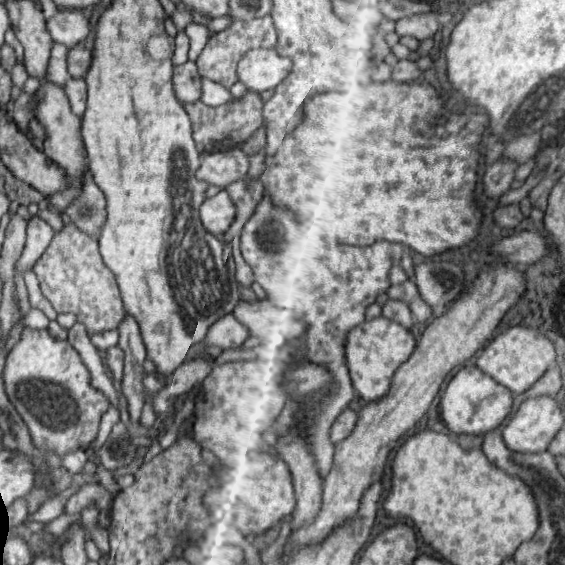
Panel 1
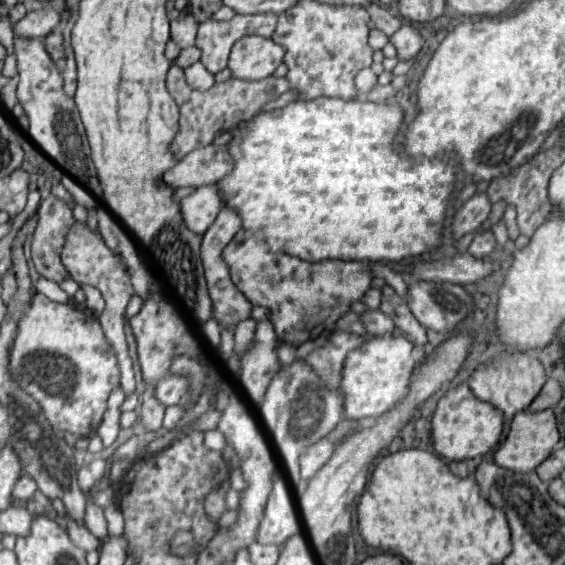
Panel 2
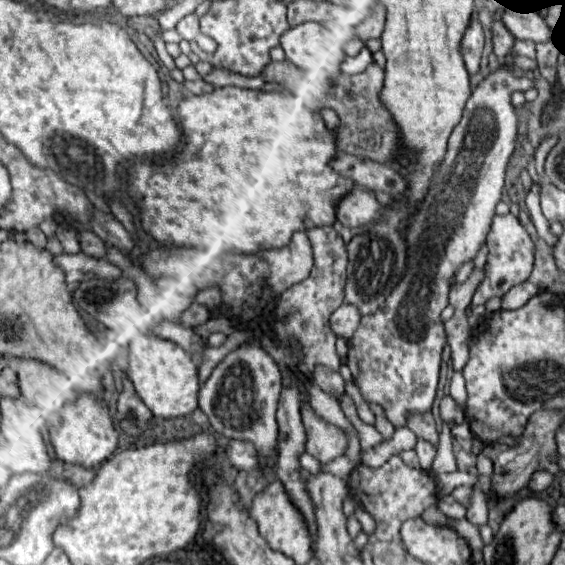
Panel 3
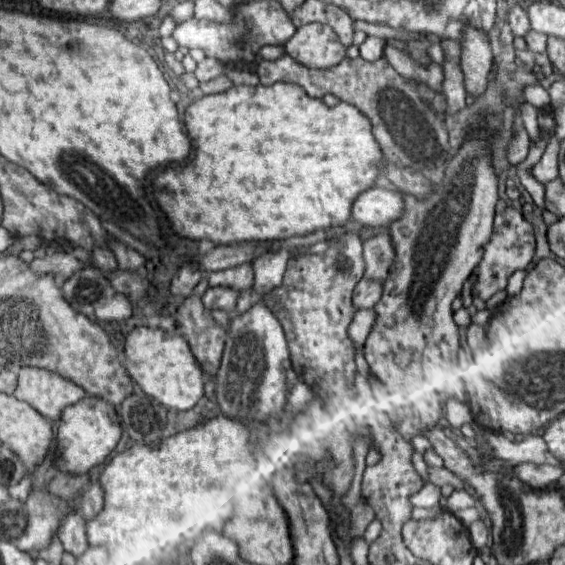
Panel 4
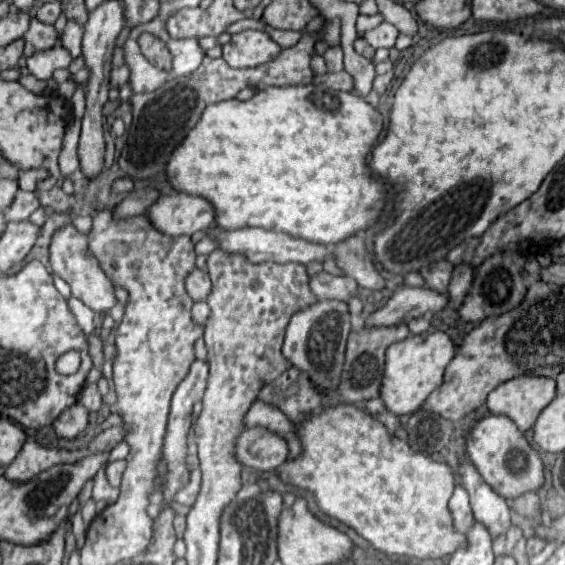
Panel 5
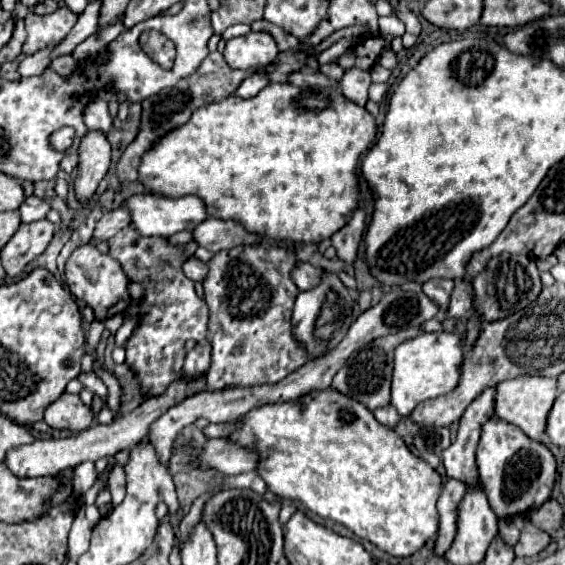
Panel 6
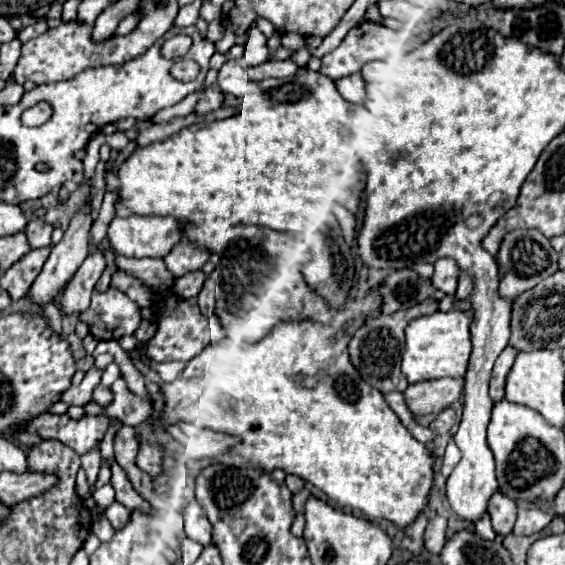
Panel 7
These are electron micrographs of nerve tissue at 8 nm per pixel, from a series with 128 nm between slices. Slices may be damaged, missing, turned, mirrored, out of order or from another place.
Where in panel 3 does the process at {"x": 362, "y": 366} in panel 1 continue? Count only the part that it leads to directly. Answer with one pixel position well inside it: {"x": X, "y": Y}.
{"x": 165, "y": 379}

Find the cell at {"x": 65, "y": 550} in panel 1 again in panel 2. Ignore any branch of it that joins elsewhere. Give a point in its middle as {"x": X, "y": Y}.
{"x": 51, "y": 465}

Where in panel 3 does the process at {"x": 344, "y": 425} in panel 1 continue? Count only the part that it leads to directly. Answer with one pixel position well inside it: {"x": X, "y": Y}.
{"x": 242, "y": 455}

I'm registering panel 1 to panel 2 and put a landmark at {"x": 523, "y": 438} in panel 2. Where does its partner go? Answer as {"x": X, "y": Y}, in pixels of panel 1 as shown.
{"x": 535, "y": 419}

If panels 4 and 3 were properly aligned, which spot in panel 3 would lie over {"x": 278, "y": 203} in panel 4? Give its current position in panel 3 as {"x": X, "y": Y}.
{"x": 267, "y": 211}

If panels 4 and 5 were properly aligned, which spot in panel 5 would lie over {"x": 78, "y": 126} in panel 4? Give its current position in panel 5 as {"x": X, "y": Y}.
{"x": 492, "y": 129}

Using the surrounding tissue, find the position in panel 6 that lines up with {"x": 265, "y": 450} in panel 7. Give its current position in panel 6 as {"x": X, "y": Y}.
{"x": 260, "y": 473}

